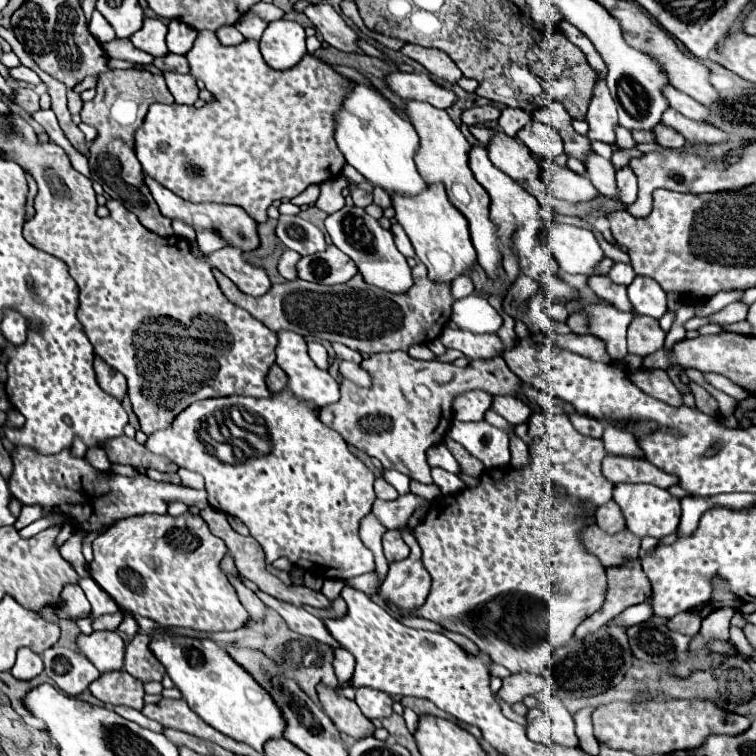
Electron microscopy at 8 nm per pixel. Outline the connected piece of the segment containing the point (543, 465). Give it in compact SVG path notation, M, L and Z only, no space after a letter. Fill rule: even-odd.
M554 413L548 417L546 421L546 435L544 437L538 437L538 439L532 439L528 441L528 453L530 453L530 459L526 463L526 467L502 467L502 469L486 469L480 477L478 477L478 485L476 487L466 487L462 489L460 493L454 493L454 495L442 495L438 499L434 499L430 503L430 511L426 513L426 517L422 519L422 523L416 527L416 529L422 529L422 559L424 559L424 567L428 569L432 577L432 591L426 599L426 603L416 611L418 617L424 617L424 619L430 619L430 621L436 621L440 623L442 627L446 627L448 631L454 631L454 633L462 633L466 637L470 637L478 647L480 651L488 651L488 655L492 655L492 661L494 663L500 663L504 665L506 669L510 669L510 673L518 673L518 671L530 671L530 673L536 673L536 675L542 675L548 667L548 661L550 661L550 655L554 651L554 647L558 645L566 645L574 633L574 629L588 617L592 615L594 611L602 609L604 605L604 599L606 599L606 591L608 591L608 581L606 581L606 567L602 567L600 559L596 559L596 555L592 555L586 545L582 543L582 531L590 525L588 519L580 517L580 511L582 509L582 503L592 503L596 509L604 503L608 503L612 499L612 489L614 485L604 477L602 473L602 459L606 455L604 451L604 445L600 443L600 439L592 439L592 437L586 437L586 435L580 435L570 419L564 415L564 413ZM550 483L556 483L558 487L562 487L562 495L560 497L552 497L548 493L548 485Z

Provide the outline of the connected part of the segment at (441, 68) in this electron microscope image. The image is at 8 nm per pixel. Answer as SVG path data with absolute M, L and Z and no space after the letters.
M404 45L400 49L402 55L418 61L420 65L424 65L432 75L436 75L438 79L456 85L464 75L460 73L460 69L456 67L456 63L440 49L428 49L422 45Z

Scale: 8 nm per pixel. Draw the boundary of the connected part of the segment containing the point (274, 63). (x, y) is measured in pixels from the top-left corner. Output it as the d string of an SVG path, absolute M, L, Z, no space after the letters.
M286 19L268 23L260 39L260 51L264 61L278 71L294 67L306 53L304 27Z

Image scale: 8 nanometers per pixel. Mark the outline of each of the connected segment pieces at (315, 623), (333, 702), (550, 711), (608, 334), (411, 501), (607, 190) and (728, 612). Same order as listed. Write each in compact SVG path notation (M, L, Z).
M256 591L256 595L262 599L262 603L270 609L274 609L276 613L280 613L280 617L288 623L288 627L300 635L306 635L306 637L312 637L316 641L322 641L330 647L340 647L332 637L328 637L328 631L324 631L324 623L320 623L318 617L314 617L312 613L308 613L306 609L298 607L298 605L292 605L292 603L286 603L286 601L280 601L276 597L270 597L262 591Z
M324 685L318 687L318 697L320 697L324 711L328 713L328 717L334 721L334 725L342 733L348 733L354 739L364 739L364 737L374 735L372 721L362 715L356 701L346 699L344 695L340 695L334 689L324 687Z
M550 689L536 695L540 717L528 721L528 737L538 743L556 743L564 747L576 747L578 737L574 735L574 719L564 707L562 699Z
M588 305L582 309L590 319L590 333L606 343L608 355L618 361L626 357L626 327L636 317L634 311L622 313L614 307Z
M408 493L408 495L402 495L394 501L382 501L378 499L372 507L372 513L378 517L378 521L386 527L386 529L402 529L408 525L412 513L420 507L426 507L428 501L414 495L414 493Z
M592 155L592 159L588 159L586 163L588 169L588 177L592 179L592 185L610 199L618 197L618 185L616 185L616 169L610 161L602 159L600 155Z
M720 607L720 609L714 609L704 621L702 621L702 629L700 633L704 635L704 639L724 639L728 637L728 629L730 629L730 619L734 615L734 609L732 607Z

